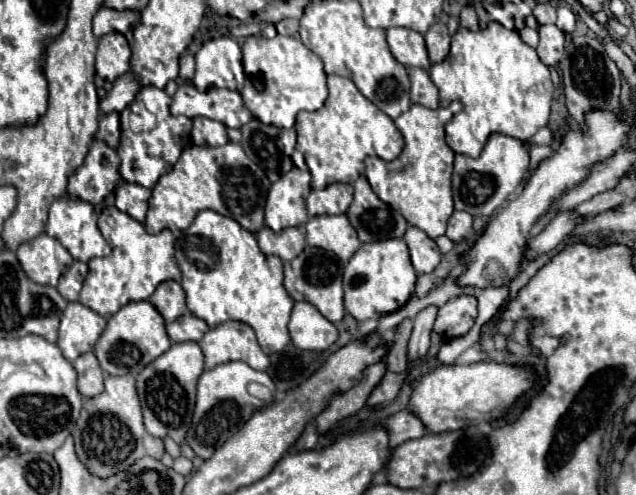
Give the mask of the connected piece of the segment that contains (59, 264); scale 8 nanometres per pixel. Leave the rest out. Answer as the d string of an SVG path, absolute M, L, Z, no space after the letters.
M47 233L21 243L17 249L17 259L31 281L53 287L73 263L69 251L65 251L65 247L61 247L61 243L57 243L57 239L49 237Z

